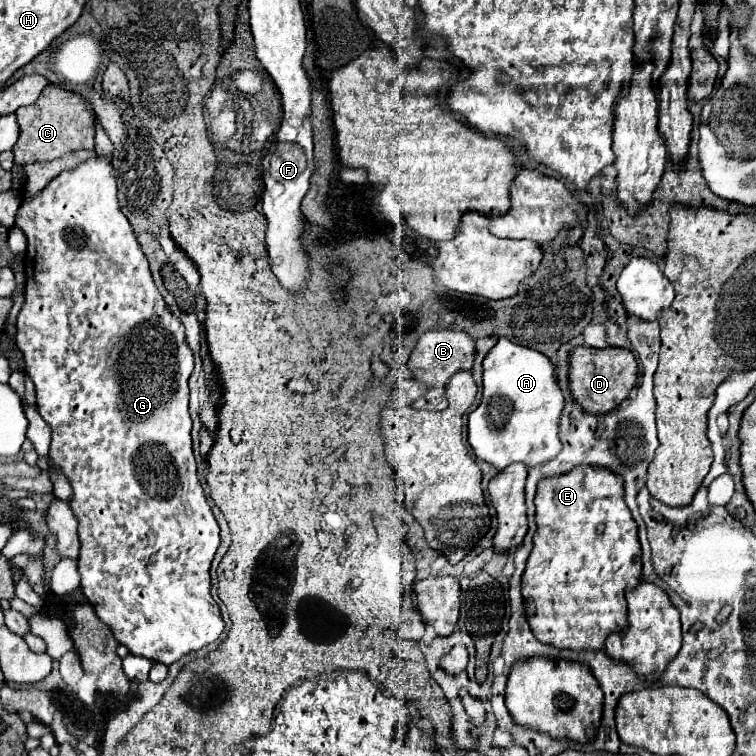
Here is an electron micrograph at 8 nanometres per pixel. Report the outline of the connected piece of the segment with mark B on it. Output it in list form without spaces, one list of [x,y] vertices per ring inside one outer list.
[[[432,330],[420,336],[408,368],[412,370],[414,378],[424,382],[424,386],[428,388],[428,400],[430,402],[422,402],[420,408],[428,408],[428,410],[444,410],[448,406],[446,400],[446,386],[452,378],[452,374],[460,372],[460,370],[472,370],[472,362],[474,362],[476,350],[474,350],[474,340],[470,334],[466,332],[456,332],[456,330]]]

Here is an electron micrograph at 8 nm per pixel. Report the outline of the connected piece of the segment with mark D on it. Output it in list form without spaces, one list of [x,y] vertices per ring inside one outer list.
[[[578,346],[572,350],[570,356],[570,394],[576,398],[576,402],[594,416],[604,416],[610,410],[614,410],[622,400],[628,398],[632,388],[638,380],[638,362],[634,360],[634,354],[626,348],[588,348]]]

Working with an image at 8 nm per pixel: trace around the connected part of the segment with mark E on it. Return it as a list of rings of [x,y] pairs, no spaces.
[[[574,466],[568,474],[560,474],[556,478],[544,478],[538,484],[536,490],[536,524],[538,530],[534,534],[534,548],[532,554],[526,562],[526,570],[522,574],[522,596],[526,602],[526,618],[528,624],[532,628],[532,632],[536,634],[538,640],[552,644],[556,648],[570,648],[570,650],[602,650],[606,636],[610,632],[616,630],[624,630],[626,628],[626,598],[624,592],[626,588],[634,588],[640,584],[640,574],[642,574],[642,548],[638,542],[638,526],[624,502],[624,480],[618,474],[608,472],[602,466]]]

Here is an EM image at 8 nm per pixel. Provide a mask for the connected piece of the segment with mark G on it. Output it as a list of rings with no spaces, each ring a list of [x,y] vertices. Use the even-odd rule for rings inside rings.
[[[102,154],[78,164],[76,168],[60,172],[48,188],[36,192],[36,196],[26,198],[16,212],[16,226],[28,238],[26,250],[26,302],[18,314],[18,336],[16,344],[24,354],[26,374],[36,386],[36,406],[44,422],[52,428],[50,442],[50,460],[64,472],[68,478],[74,498],[70,508],[78,518],[78,536],[80,536],[80,556],[78,572],[82,576],[82,592],[92,602],[98,618],[110,626],[112,634],[120,644],[126,644],[132,654],[144,656],[152,662],[162,662],[170,666],[172,662],[198,652],[208,644],[216,642],[224,630],[224,620],[216,600],[210,596],[210,562],[216,554],[216,520],[202,492],[196,460],[192,454],[192,420],[188,414],[188,378],[192,374],[192,350],[184,336],[184,326],[176,318],[158,292],[154,278],[148,268],[148,260],[128,224],[128,218],[122,214],[118,204],[118,186],[112,174],[112,164]]]

